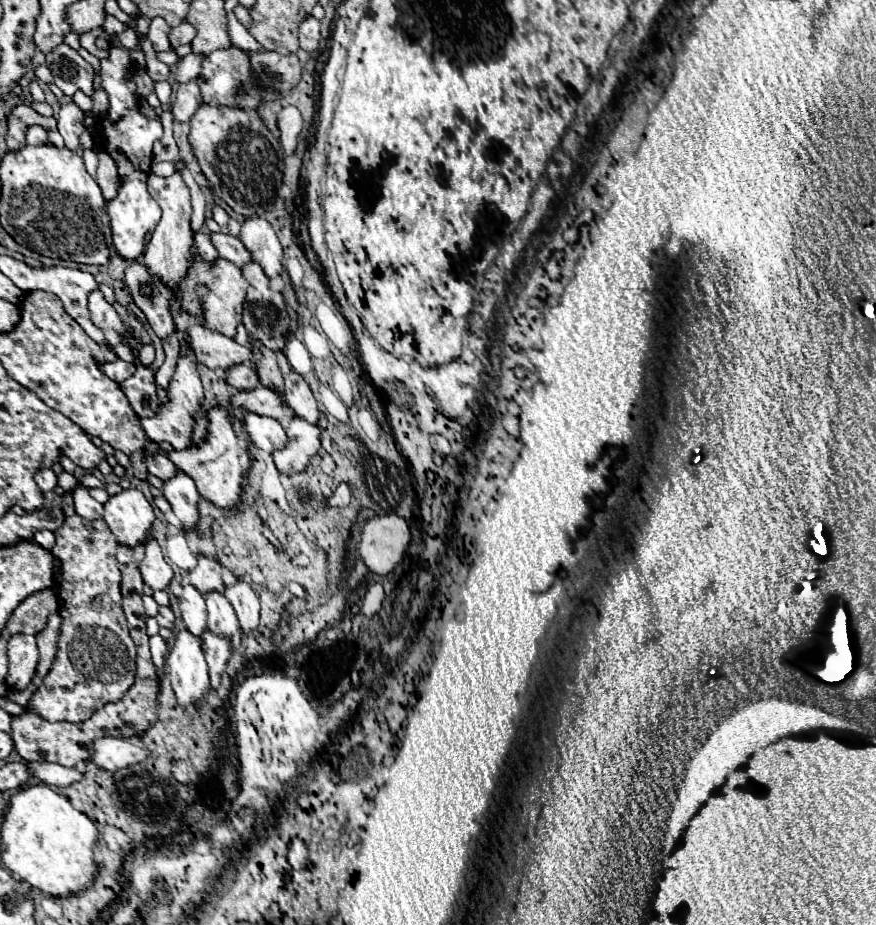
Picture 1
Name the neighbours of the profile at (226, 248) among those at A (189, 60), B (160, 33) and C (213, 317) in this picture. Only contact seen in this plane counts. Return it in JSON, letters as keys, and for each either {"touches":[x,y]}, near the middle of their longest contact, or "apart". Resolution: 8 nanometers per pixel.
{"A":"apart","B":"apart","C":{"touches":[231,261]}}

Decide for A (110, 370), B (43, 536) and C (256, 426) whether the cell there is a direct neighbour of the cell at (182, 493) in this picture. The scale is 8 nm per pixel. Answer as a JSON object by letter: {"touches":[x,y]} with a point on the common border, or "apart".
{"A":"apart","B":"apart","C":"apart"}

